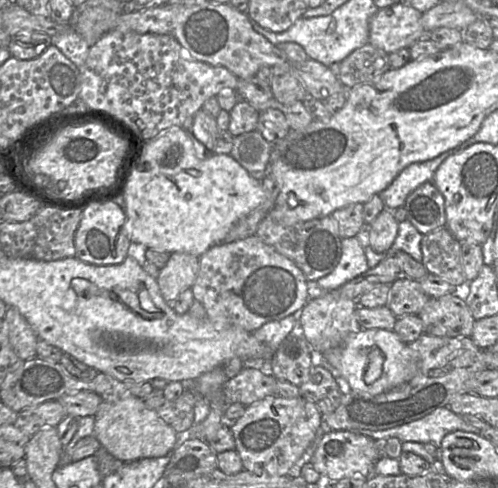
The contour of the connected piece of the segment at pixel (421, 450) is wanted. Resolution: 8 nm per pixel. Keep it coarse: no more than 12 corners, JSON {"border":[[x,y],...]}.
{"border":[[448,407],[419,420],[382,431],[354,433],[375,441],[396,438],[403,453],[431,465],[424,444],[439,451],[455,431],[480,435]]}

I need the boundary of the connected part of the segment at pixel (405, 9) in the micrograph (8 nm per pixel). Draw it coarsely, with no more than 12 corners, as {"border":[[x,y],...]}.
{"border":[[407,2],[378,10],[369,44],[389,55],[427,35]]}

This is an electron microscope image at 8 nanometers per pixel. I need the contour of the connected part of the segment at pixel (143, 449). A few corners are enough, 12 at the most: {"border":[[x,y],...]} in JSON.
{"border":[[106,397],[94,437],[123,462],[159,458],[179,434],[143,399]]}

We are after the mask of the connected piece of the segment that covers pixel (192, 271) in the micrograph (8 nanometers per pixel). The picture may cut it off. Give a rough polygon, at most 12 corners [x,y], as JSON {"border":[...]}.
{"border":[[175,252],[156,279],[167,303],[190,289],[200,257]]}

